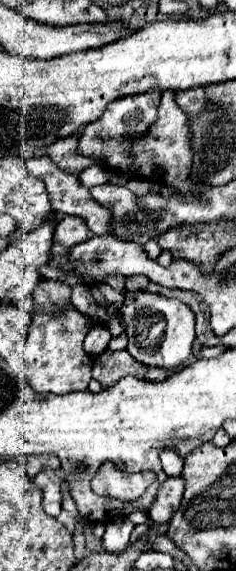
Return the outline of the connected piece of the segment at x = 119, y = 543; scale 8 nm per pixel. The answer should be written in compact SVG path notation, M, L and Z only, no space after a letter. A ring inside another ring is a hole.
M132 521L106 523L106 531L104 531L104 537L102 537L104 549L106 551L122 551L130 541L132 529L134 529Z

